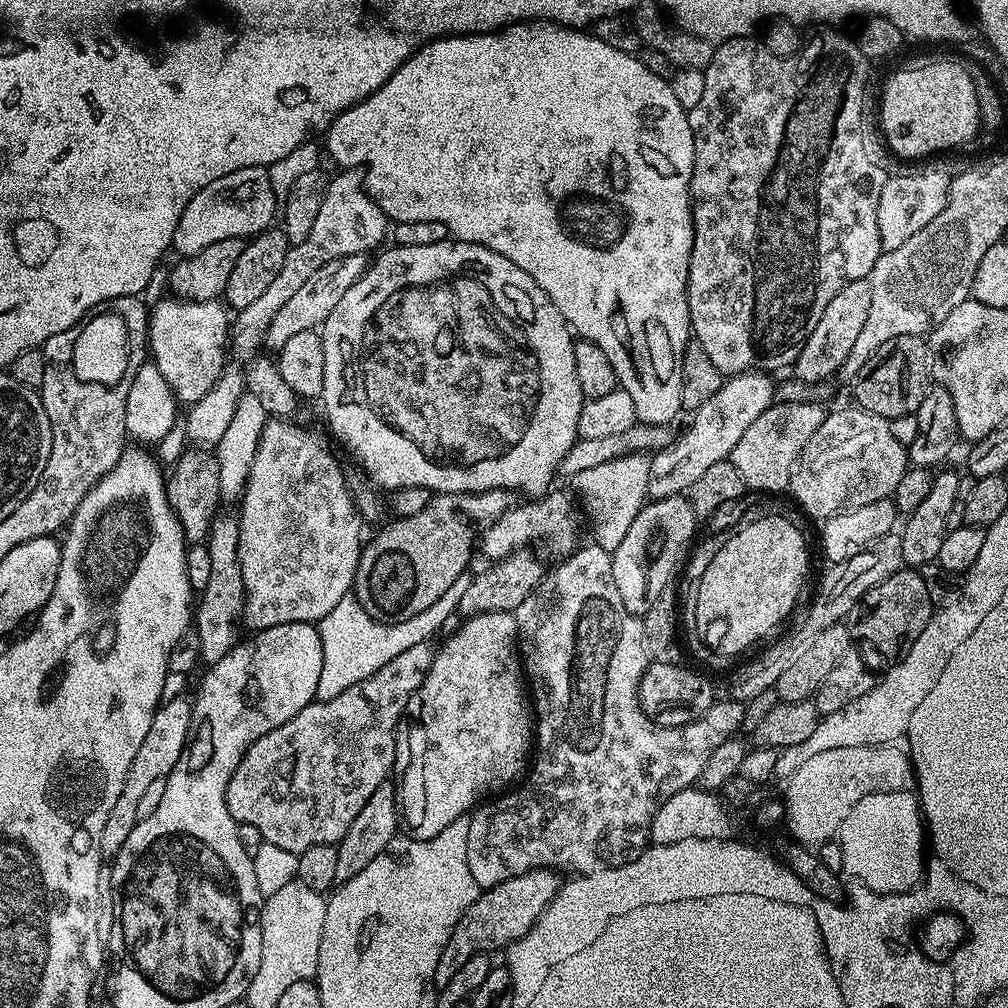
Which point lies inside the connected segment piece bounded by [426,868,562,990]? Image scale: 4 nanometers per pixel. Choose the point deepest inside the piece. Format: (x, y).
(500, 914)

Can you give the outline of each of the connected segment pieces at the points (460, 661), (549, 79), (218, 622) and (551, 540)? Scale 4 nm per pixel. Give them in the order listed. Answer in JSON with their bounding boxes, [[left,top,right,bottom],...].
[[394,612,534,840],[326,20,694,425],[194,514,244,666],[478,491,581,561]]

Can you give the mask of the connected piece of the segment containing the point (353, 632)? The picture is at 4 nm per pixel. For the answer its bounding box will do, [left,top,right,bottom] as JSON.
[316,575,468,699]

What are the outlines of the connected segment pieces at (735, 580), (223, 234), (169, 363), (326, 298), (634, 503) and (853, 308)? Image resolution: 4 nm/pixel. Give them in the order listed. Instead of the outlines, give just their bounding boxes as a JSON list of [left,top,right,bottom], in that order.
[[694,514,808,656],[172,168,278,257],[150,299,230,406],[264,254,369,350],[570,452,650,552],[794,279,870,386]]

